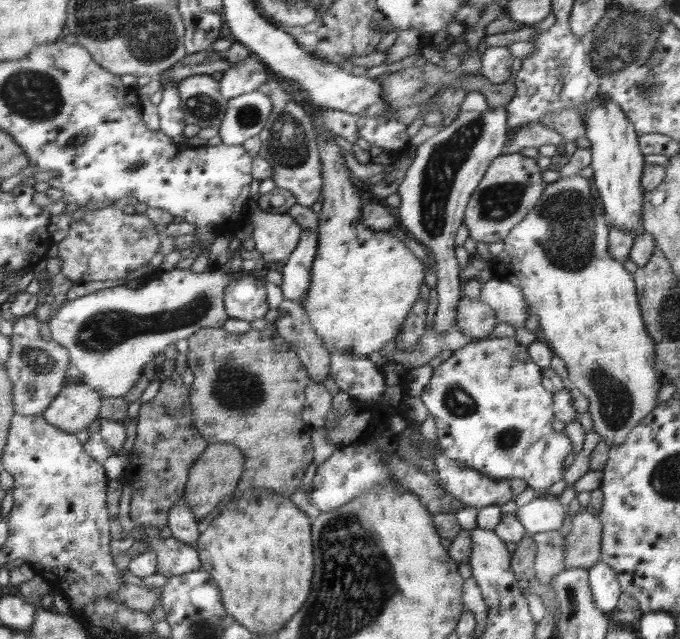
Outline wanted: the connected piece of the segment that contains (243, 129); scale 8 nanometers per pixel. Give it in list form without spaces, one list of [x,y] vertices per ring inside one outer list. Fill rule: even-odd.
[[[258,89],[228,100],[218,134],[224,144],[242,144],[258,134],[271,114],[273,100]]]

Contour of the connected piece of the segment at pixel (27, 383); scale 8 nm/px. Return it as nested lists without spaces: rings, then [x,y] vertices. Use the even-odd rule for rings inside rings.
[[[29,315],[15,321],[15,331],[12,337],[13,352],[7,362],[11,379],[15,382],[15,407],[18,414],[24,416],[40,416],[50,408],[64,387],[70,384],[68,366],[72,355],[66,346],[58,341],[44,340],[41,329],[43,324],[36,315]]]

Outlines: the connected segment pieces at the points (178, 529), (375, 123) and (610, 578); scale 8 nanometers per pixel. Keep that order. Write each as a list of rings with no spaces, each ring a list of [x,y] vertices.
[[[184,498],[175,502],[174,508],[169,512],[168,521],[174,538],[196,549],[200,532],[196,528],[194,512],[184,501]]]
[[[359,117],[357,127],[359,137],[367,140],[371,146],[396,150],[408,144],[406,125],[395,118]]]
[[[601,560],[590,569],[590,585],[596,606],[609,615],[622,593],[615,570]]]

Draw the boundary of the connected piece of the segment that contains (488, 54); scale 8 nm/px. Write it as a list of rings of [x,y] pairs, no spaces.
[[[491,46],[481,53],[480,75],[493,84],[506,83],[510,79],[513,60],[507,46]]]

